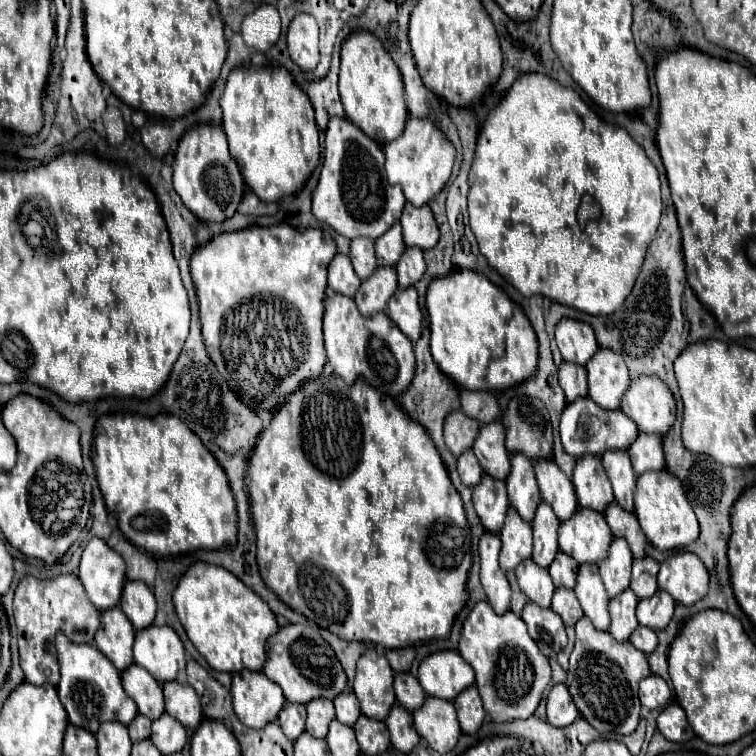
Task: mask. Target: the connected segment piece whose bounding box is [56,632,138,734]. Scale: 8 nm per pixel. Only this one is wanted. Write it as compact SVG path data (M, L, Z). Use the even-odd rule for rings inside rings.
M56 634L56 654L60 664L60 682L56 686L62 706L66 708L68 720L74 726L80 726L88 732L96 732L104 722L118 720L122 724L130 724L132 718L138 714L134 700L124 692L120 682L120 672L110 666L102 652L90 644L76 644L66 638L66 634Z

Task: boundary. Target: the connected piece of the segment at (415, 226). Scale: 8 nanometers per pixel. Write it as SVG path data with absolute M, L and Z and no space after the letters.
M406 204L400 224L402 224L402 234L404 234L406 246L418 246L422 250L436 246L438 226L436 226L436 220L428 206L416 208L416 206Z

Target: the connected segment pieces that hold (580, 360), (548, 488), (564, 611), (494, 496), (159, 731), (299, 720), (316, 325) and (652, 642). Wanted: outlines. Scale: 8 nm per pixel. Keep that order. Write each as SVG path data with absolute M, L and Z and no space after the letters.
M562 318L556 324L554 334L556 334L556 344L558 344L562 358L570 364L582 364L584 366L598 350L594 330L586 322Z
M542 458L542 462L534 462L534 472L542 500L552 506L552 510L560 520L568 520L578 508L572 480L566 474L562 474L562 470L550 458Z
M556 588L554 598L552 598L552 610L554 610L554 612L564 620L564 624L568 624L568 626L574 626L574 624L584 616L576 594L574 594L572 590L566 590L566 588Z
M484 474L482 482L478 482L478 486L472 488L472 504L482 524L486 526L486 530L498 532L502 528L502 522L508 510L506 484L502 480L496 480Z
M166 712L152 722L152 734L150 740L154 742L154 746L162 752L162 754L174 754L180 752L182 746L186 744L186 728L176 722L176 718L168 716Z
M284 704L282 712L278 714L278 722L280 722L284 734L294 742L304 732L306 706L304 704Z
M288 224L224 232L192 254L190 274L200 304L206 352L234 394L250 408L276 410L302 382L322 372L326 364L322 338L326 268L334 254L336 244L330 234L324 234L320 228L296 230Z
M638 626L638 628L632 632L630 642L632 642L638 650L642 650L644 654L650 654L650 652L654 652L654 648L656 648L656 644L658 644L658 638L656 638L656 632L654 632L654 630L646 630L644 626Z

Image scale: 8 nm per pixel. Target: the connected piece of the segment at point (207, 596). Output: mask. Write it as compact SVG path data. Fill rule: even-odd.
M192 564L178 580L174 608L190 642L214 670L262 670L266 662L266 640L278 632L276 616L266 602L262 602L262 598L258 598L258 594L254 594L244 582L238 582L234 574L216 564Z

